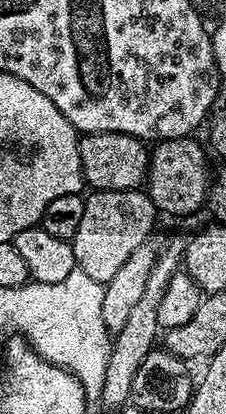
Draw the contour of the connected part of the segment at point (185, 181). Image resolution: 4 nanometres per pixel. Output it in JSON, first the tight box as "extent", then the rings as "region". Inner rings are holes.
{"extent":[146,138,210,216],"region":[[[196,138],[182,140],[162,140],[151,145],[148,154],[148,175],[146,177],[146,191],[152,200],[157,213],[168,216],[192,216],[199,208],[205,207],[210,187],[210,172],[208,176],[208,156],[205,148]]]}

